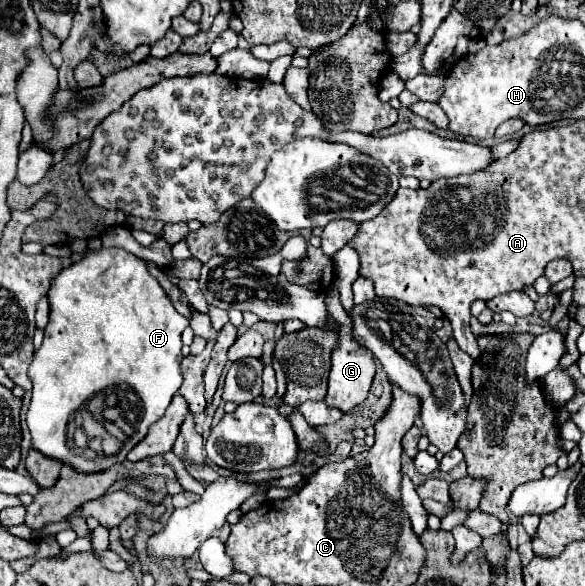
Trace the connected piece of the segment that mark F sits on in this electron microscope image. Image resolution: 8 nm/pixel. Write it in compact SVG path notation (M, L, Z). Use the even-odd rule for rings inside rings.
M113 247L113 249L101 249L93 251L89 249L85 257L67 269L59 271L53 277L51 289L49 289L49 323L45 327L45 339L43 345L35 351L35 359L29 369L29 377L33 381L33 399L27 411L27 425L31 429L33 447L47 457L61 459L63 463L73 465L79 471L91 473L99 469L107 469L113 463L126 459L131 447L135 447L145 435L151 423L159 421L169 407L173 395L181 387L181 333L189 325L189 319L179 315L169 301L167 293L161 289L155 277L149 273L147 261L139 259L137 255ZM127 383L141 399L143 403L143 416L139 423L139 431L134 433L123 444L117 455L97 455L95 459L87 459L67 445L67 423L73 411L77 411L85 399L95 395L97 391L109 387L109 385L121 385Z

